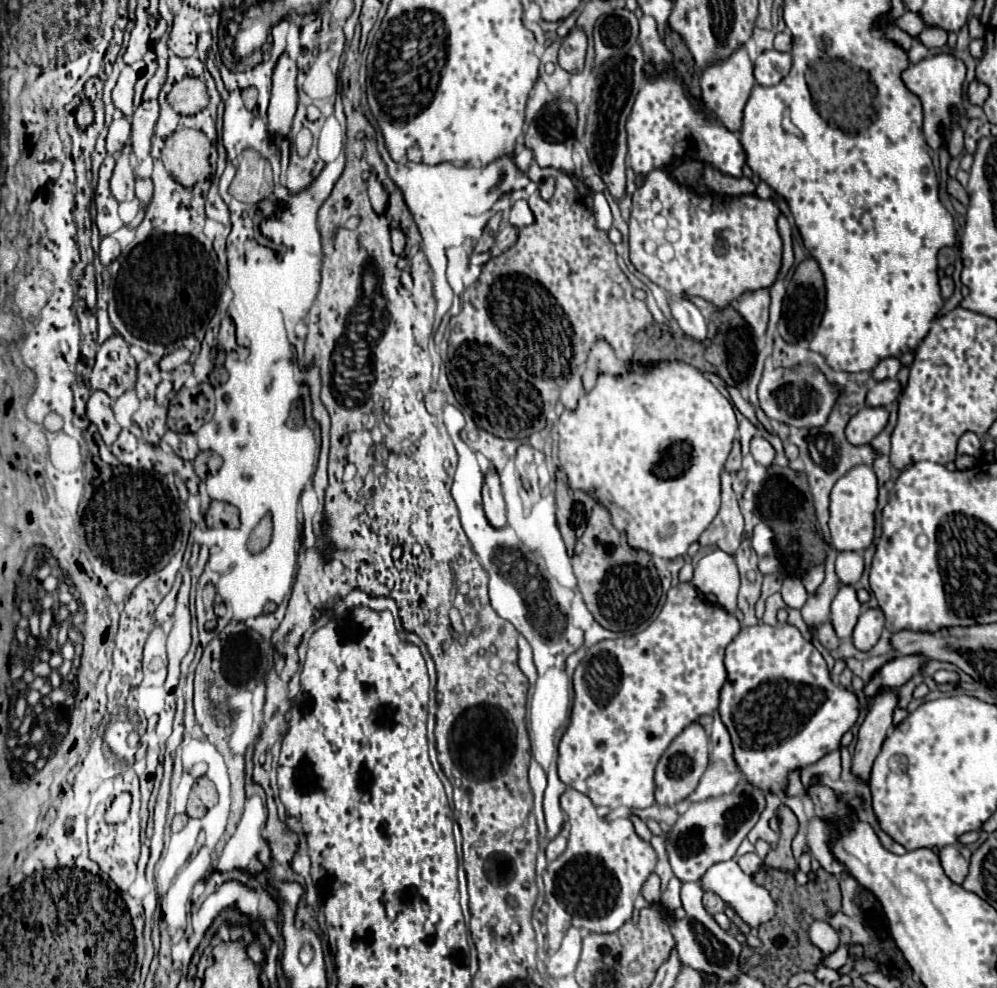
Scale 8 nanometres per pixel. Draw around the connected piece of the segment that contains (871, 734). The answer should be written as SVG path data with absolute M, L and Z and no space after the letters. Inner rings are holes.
M885 689L873 699L873 705L857 735L857 745L853 753L853 765L851 765L851 773L855 777L861 777L865 781L869 779L871 765L879 755L881 745L889 735L889 729L893 727L895 707L897 707L897 695L893 689Z

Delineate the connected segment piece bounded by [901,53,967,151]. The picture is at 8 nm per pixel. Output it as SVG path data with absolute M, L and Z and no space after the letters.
M941 53L941 55L935 55L935 57L929 57L929 59L923 59L919 61L917 65L909 65L903 73L901 73L901 79L905 83L905 87L917 95L923 103L923 131L925 131L925 137L927 137L927 145L933 149L933 151L939 151L941 147L941 137L939 137L939 131L937 131L937 125L943 123L945 125L945 135L949 135L951 131L951 107L957 105L959 111L961 111L961 125L967 123L967 119L963 117L963 109L961 109L961 85L963 85L963 79L965 79L965 65L963 61L959 61L955 55L951 53Z

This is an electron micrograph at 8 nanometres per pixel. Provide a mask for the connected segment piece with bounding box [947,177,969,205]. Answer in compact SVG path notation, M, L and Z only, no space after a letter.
M949 177L949 179L947 179L947 191L949 191L955 199L959 199L963 205L969 203L969 199L967 199L967 191L963 189L963 185L961 185L955 177Z

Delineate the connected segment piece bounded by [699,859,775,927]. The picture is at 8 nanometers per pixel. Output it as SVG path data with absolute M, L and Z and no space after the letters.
M733 859L725 861L725 863L715 863L713 867L709 867L709 871L705 871L705 875L699 879L699 885L703 887L703 891L711 891L711 893L719 895L729 907L735 909L735 913L749 927L759 927L761 923L775 917L775 901L771 899L769 891L763 889L761 885L757 885L751 875L745 875Z

